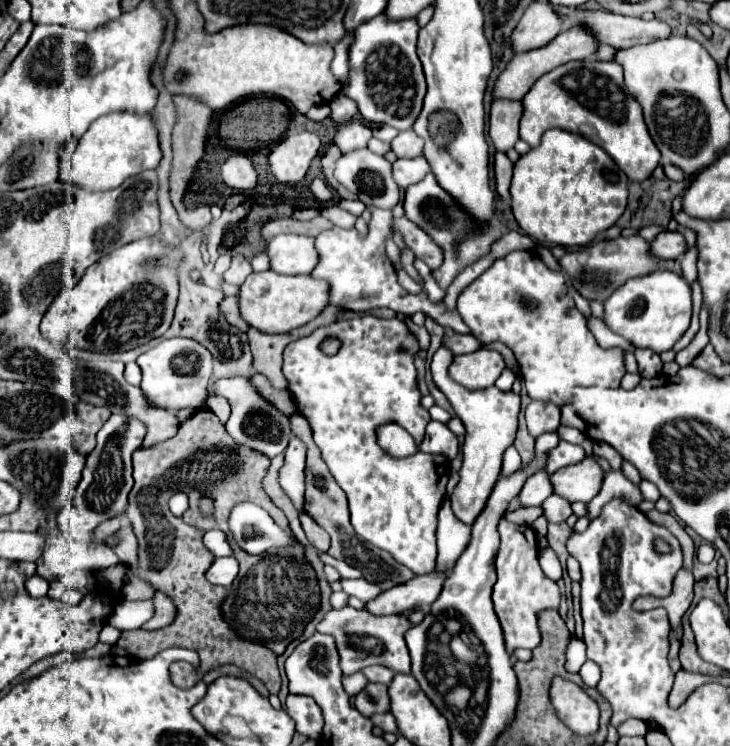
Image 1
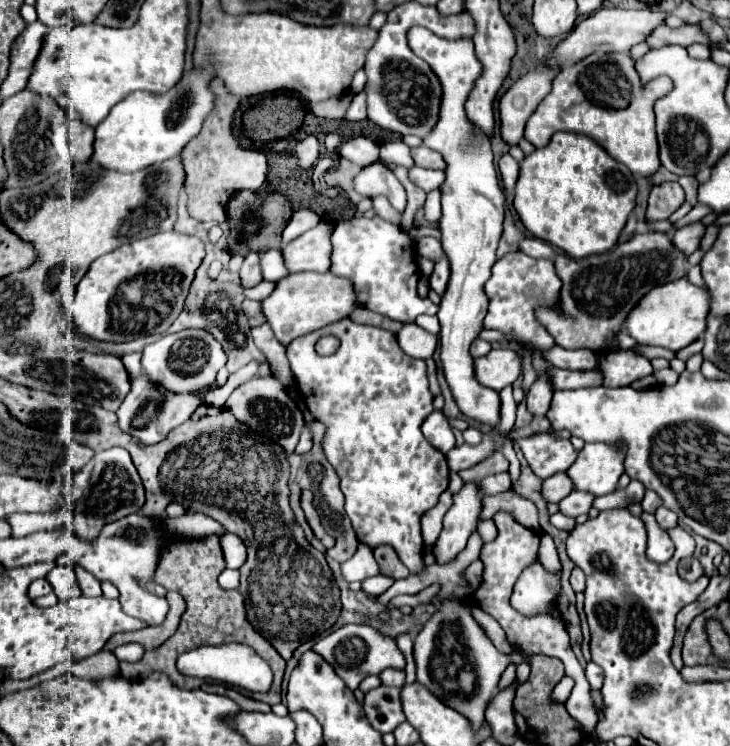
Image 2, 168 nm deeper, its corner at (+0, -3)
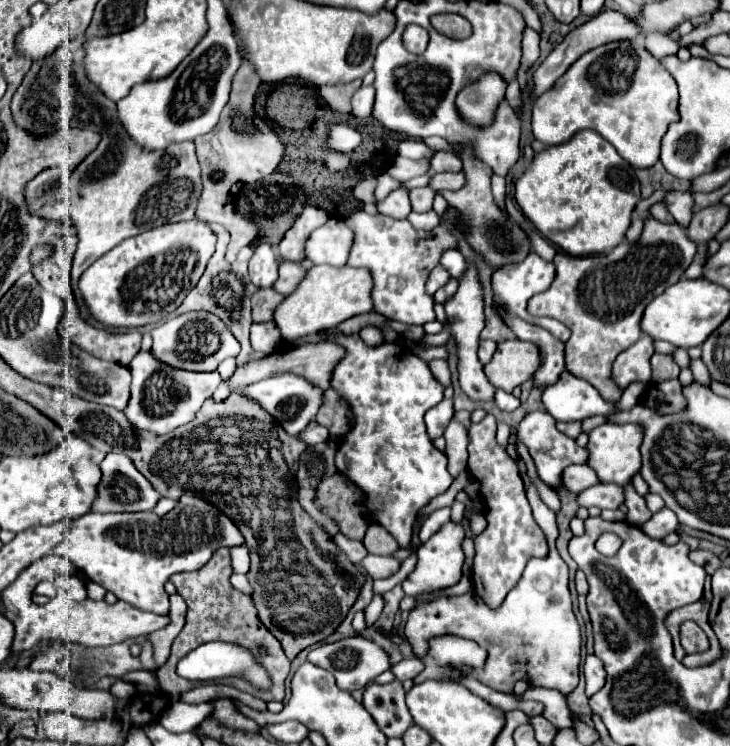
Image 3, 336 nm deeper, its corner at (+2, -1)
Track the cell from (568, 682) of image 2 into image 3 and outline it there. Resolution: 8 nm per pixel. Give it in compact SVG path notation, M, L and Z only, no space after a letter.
M528 688L522 700L540 700L544 702L544 718L548 718L556 728L572 728L572 718L570 718L570 708L566 704L566 696L548 690L548 688Z

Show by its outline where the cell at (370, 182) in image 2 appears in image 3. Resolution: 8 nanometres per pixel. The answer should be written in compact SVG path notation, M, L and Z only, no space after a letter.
M400 188L400 190L390 192L384 202L378 202L378 212L392 218L406 218L412 212L408 190Z

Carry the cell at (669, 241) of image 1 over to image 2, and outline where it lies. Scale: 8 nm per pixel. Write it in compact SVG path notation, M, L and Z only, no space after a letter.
M694 222L694 224L690 224L690 226L684 226L684 228L676 230L676 234L674 234L674 238L672 238L672 244L676 244L676 248L682 250L682 254L690 256L692 252L698 250L702 236L704 236L704 226L702 226L702 222Z

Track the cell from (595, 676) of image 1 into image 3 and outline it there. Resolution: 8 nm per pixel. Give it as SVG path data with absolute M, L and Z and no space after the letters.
M594 654L586 656L584 676L586 676L586 696L590 698L592 694L596 694L604 686L604 680L606 680L606 670L604 670L604 664L600 662L598 656L594 656Z

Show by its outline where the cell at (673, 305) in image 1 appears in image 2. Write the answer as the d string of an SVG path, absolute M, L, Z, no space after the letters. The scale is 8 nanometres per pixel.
M686 278L654 286L642 302L630 310L624 320L624 332L630 334L638 344L662 346L672 352L694 342L706 328L706 314L710 308L710 296L706 290L690 284Z

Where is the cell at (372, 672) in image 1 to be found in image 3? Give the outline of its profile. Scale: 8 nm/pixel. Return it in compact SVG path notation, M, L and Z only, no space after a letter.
M418 658L402 660L402 662L398 662L396 666L392 666L392 672L394 672L394 676L396 676L400 682L404 682L404 680L414 680L414 678L420 674L420 670L424 670L424 664L422 664L422 660L418 660Z

